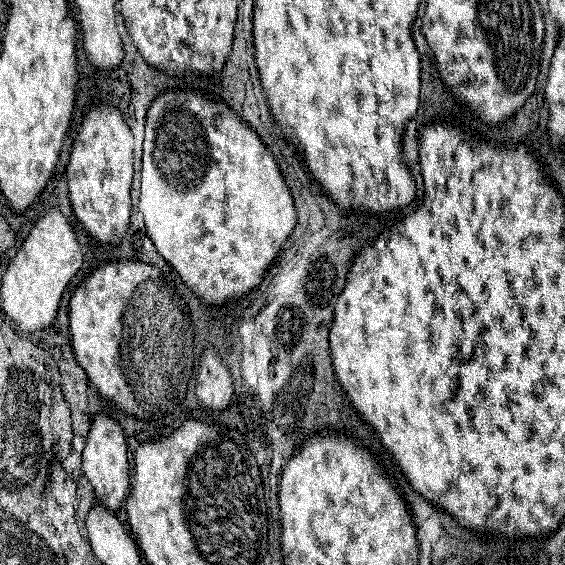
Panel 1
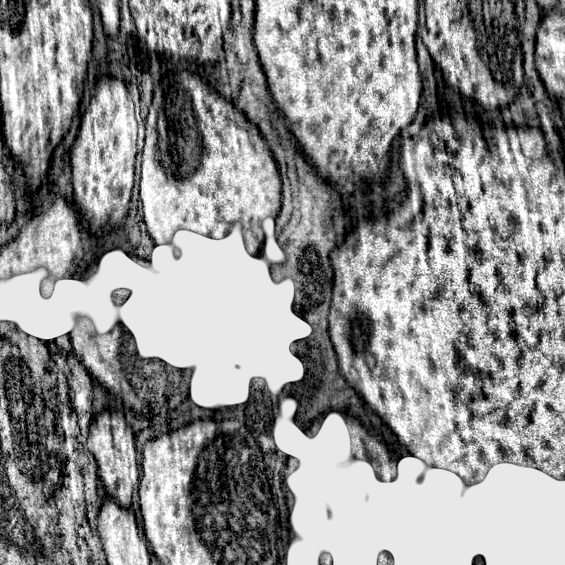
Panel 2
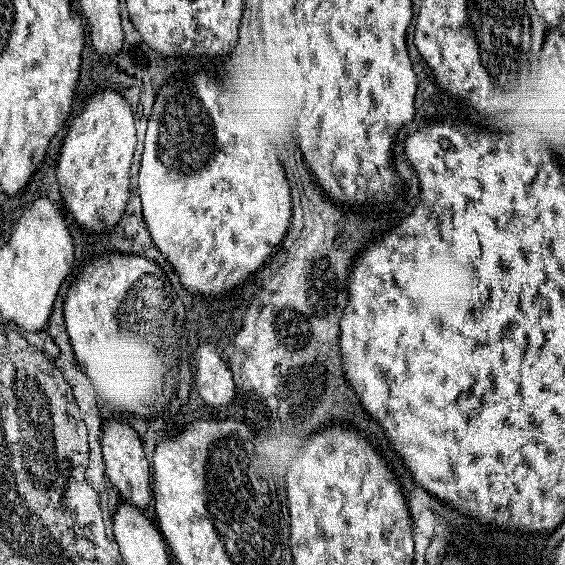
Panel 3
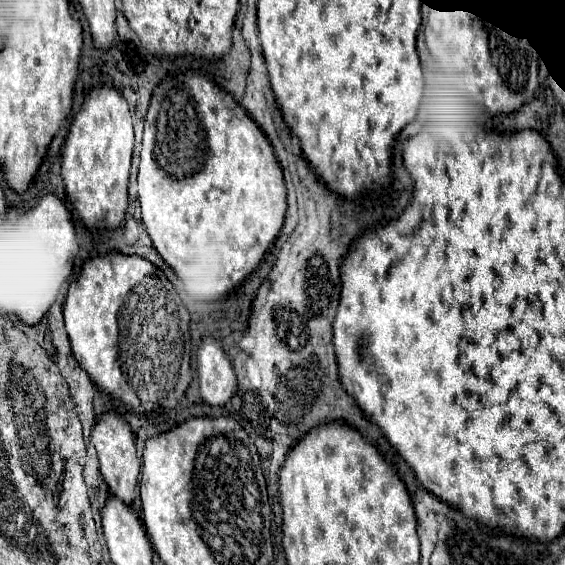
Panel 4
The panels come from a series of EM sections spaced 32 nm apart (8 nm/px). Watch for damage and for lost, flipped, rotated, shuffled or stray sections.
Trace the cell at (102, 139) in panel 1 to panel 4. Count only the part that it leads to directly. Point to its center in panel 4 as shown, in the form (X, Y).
(98, 153)

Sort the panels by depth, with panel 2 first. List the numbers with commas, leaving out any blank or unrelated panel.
2, 4, 3, 1

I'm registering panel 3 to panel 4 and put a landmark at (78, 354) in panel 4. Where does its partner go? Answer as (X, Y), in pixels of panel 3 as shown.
(81, 357)

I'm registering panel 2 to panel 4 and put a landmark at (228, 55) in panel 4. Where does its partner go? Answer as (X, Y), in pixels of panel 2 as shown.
(222, 63)

